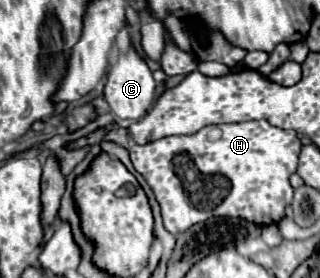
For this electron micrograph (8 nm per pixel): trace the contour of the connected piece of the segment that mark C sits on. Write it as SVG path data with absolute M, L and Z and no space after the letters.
M130 48L108 70L108 82L106 82L106 88L104 88L104 100L108 102L110 110L114 110L114 114L120 120L142 120L148 114L148 110L152 108L154 98L156 98L156 82L152 78L152 72L146 66L146 62L136 54L136 50Z

